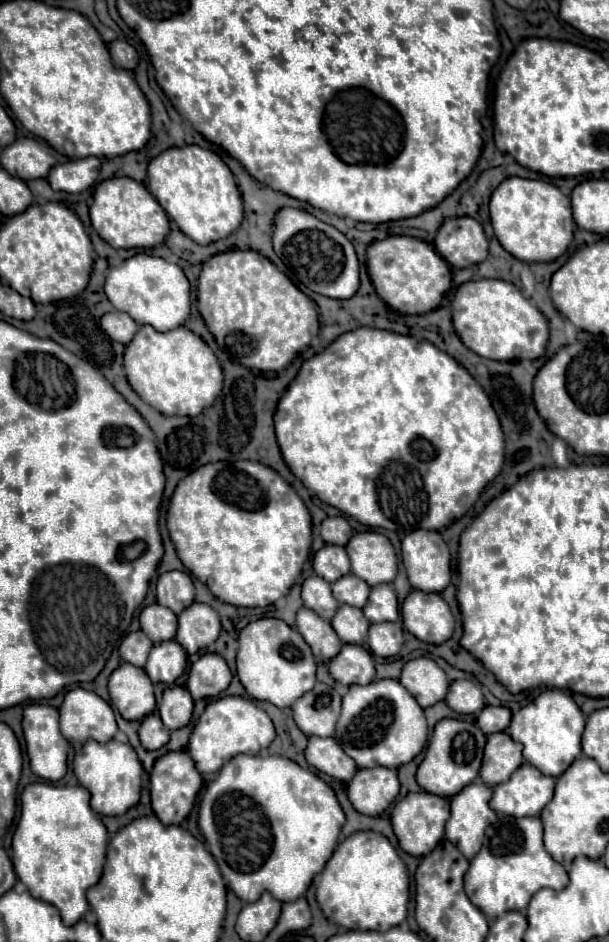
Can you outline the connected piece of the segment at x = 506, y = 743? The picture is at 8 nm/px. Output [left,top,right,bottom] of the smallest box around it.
[481,733,523,785]

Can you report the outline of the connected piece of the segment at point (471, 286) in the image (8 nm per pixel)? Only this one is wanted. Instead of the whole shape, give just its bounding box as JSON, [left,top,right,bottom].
[453,279,549,361]

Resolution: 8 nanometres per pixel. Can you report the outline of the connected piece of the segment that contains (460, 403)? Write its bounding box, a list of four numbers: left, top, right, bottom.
[275,327,505,533]

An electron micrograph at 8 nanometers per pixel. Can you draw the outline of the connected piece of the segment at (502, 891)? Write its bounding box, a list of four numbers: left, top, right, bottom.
[465,817,569,921]

